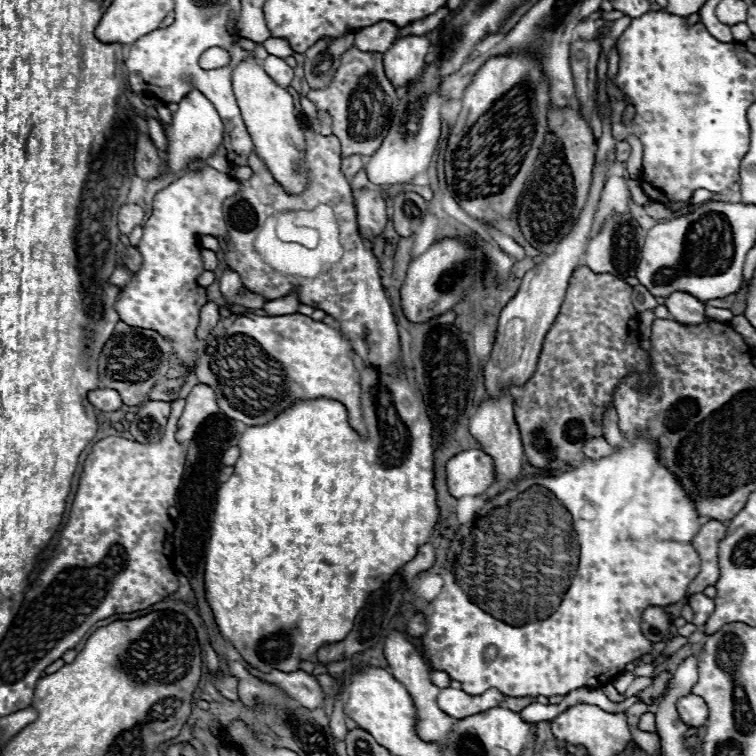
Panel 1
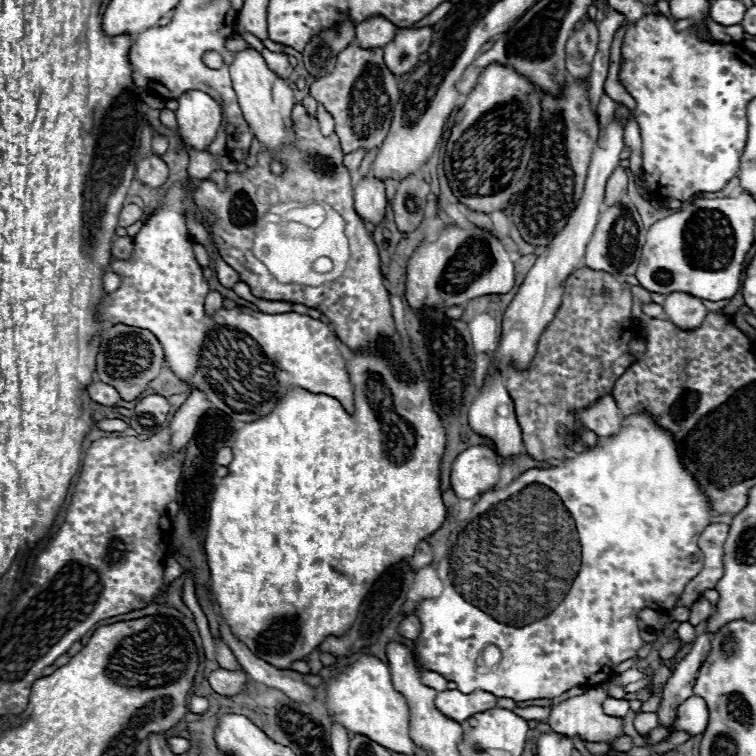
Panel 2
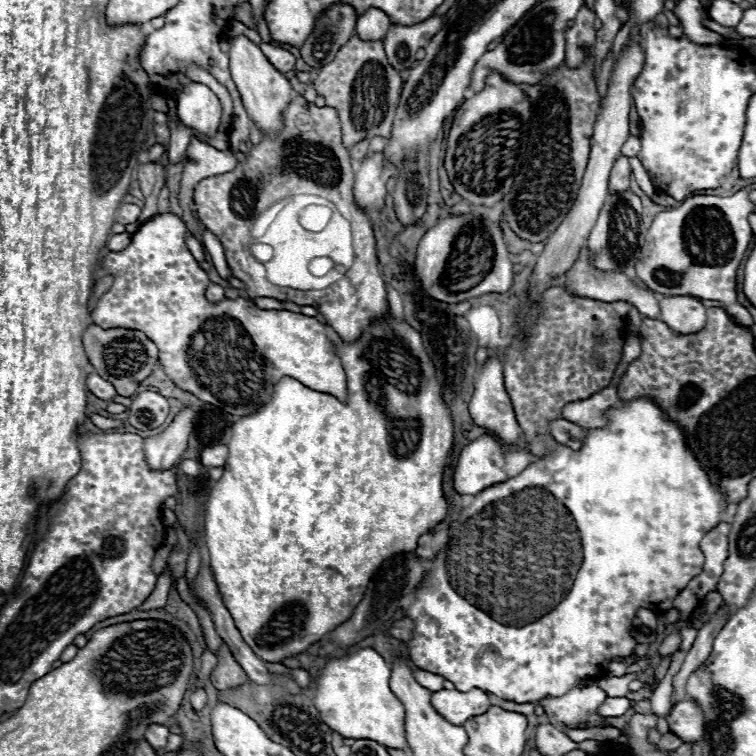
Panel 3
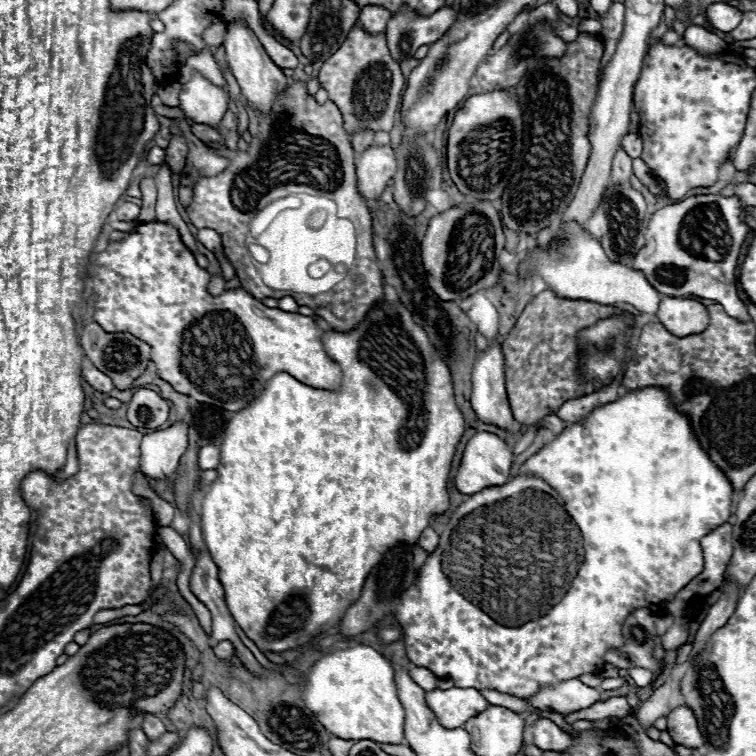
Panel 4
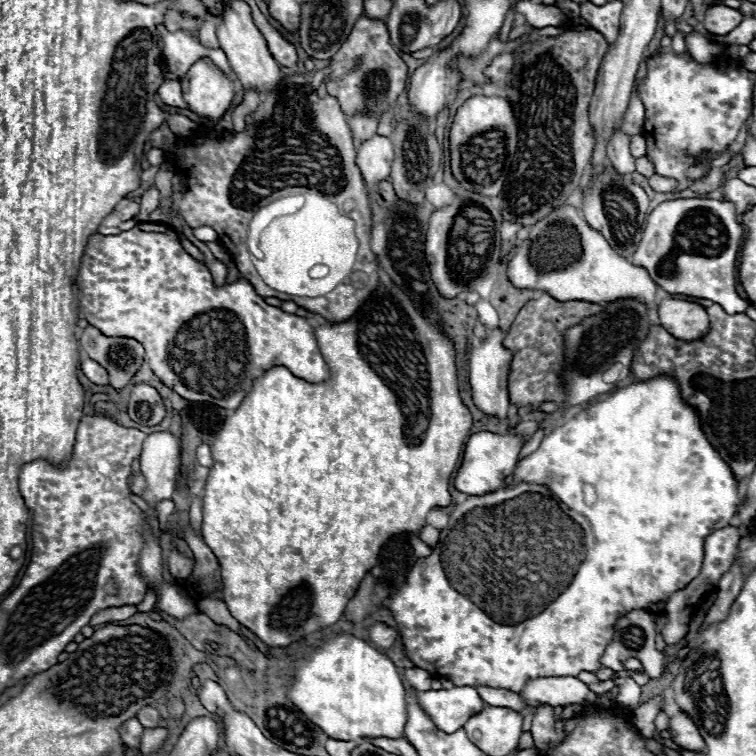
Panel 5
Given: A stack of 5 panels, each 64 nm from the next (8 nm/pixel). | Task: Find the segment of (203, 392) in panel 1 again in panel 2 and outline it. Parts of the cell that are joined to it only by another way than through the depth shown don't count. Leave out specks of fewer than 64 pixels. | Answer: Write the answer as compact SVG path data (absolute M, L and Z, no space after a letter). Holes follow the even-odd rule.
M192 390L192 394L188 396L188 400L180 406L180 410L174 416L172 422L172 448L176 452L180 452L194 436L200 418L206 414L206 410L214 408L212 402L208 400L208 396L200 390Z

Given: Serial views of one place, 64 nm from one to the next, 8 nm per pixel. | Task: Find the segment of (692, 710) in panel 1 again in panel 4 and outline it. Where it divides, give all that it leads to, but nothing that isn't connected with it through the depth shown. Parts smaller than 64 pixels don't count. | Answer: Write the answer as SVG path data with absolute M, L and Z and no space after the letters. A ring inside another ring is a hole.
M682 704L682 706L674 708L666 718L668 718L668 732L676 744L682 744L688 748L698 748L704 744L704 738L700 734L698 720L696 720L692 708Z

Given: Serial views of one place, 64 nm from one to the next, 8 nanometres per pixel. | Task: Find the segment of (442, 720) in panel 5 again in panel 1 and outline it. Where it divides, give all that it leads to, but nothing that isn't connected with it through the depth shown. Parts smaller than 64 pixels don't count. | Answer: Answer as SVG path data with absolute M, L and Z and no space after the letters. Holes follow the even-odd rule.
M444 688L438 696L438 704L448 716L460 720L464 716L474 716L476 712L486 712L494 706L500 706L506 698L508 696L494 688L480 696L470 696L460 688Z

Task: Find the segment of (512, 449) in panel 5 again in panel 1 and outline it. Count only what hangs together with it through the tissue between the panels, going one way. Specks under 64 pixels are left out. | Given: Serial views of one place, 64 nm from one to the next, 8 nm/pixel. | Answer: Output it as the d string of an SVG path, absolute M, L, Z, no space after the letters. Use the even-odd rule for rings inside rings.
M464 450L446 464L446 484L452 496L478 496L494 484L492 458L482 450Z

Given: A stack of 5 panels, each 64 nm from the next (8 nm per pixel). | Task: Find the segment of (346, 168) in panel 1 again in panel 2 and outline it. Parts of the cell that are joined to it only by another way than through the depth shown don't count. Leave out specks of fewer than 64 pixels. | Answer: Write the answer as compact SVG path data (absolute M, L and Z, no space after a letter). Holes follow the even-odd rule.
M356 150L344 156L344 166L348 168L348 172L356 172L360 168L360 162L364 158L364 150Z

